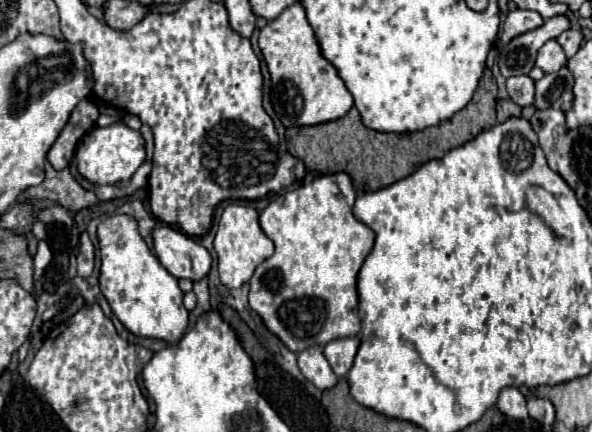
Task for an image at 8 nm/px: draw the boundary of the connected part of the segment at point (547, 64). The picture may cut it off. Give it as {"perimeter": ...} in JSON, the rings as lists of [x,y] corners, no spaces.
{"perimeter":[[[548,40],[540,50],[536,58],[536,66],[542,68],[546,74],[556,72],[562,66],[568,64],[568,58],[564,56],[564,50],[560,50],[560,44],[556,40]]]}

